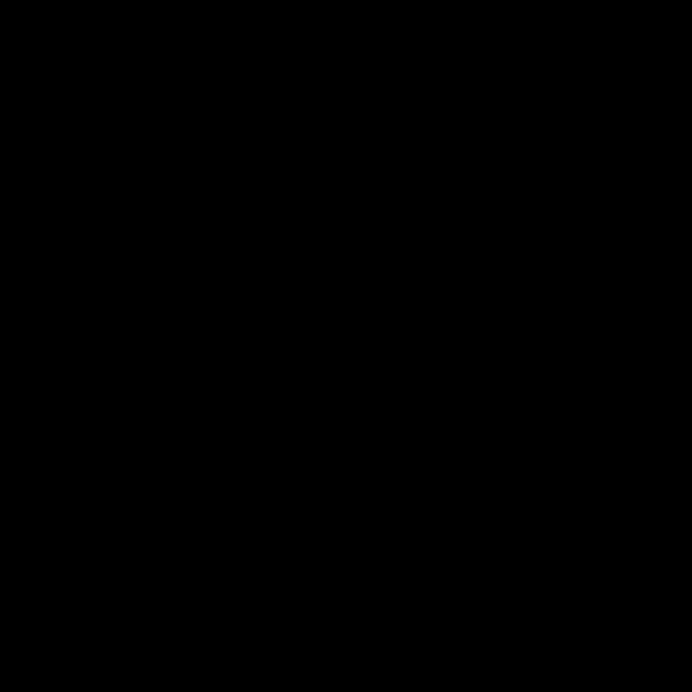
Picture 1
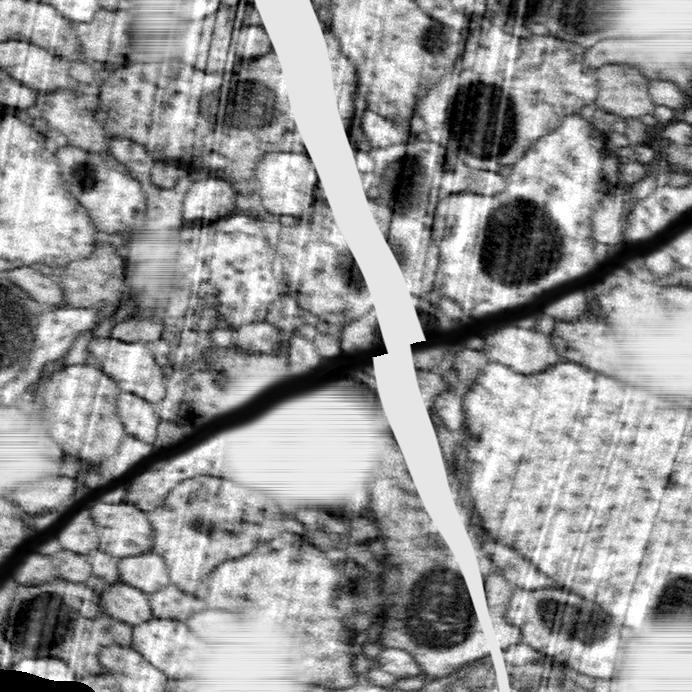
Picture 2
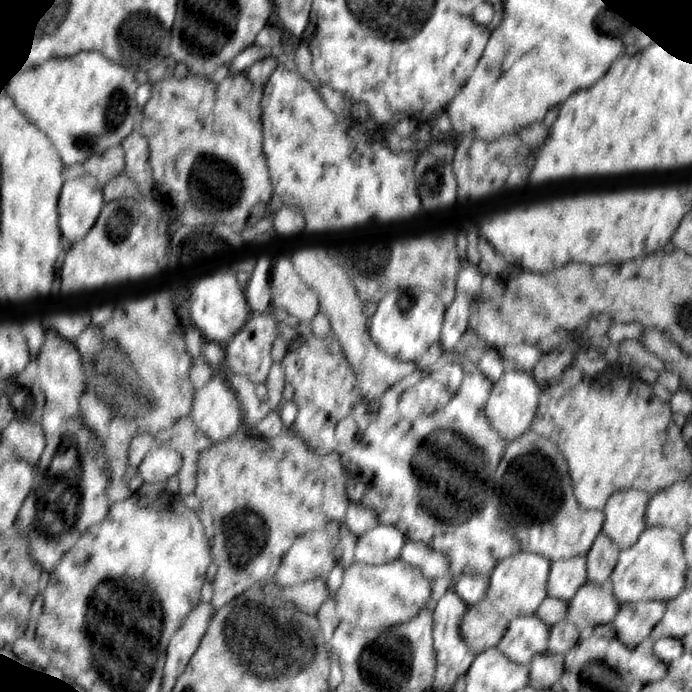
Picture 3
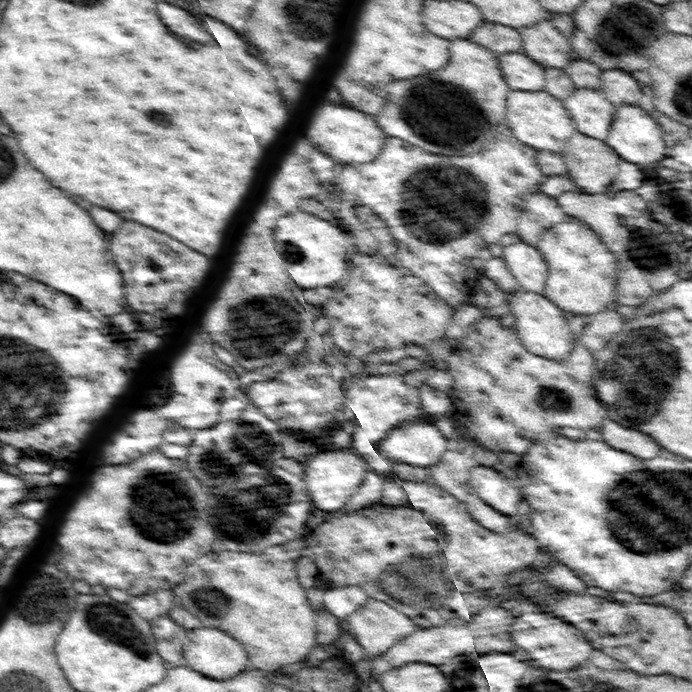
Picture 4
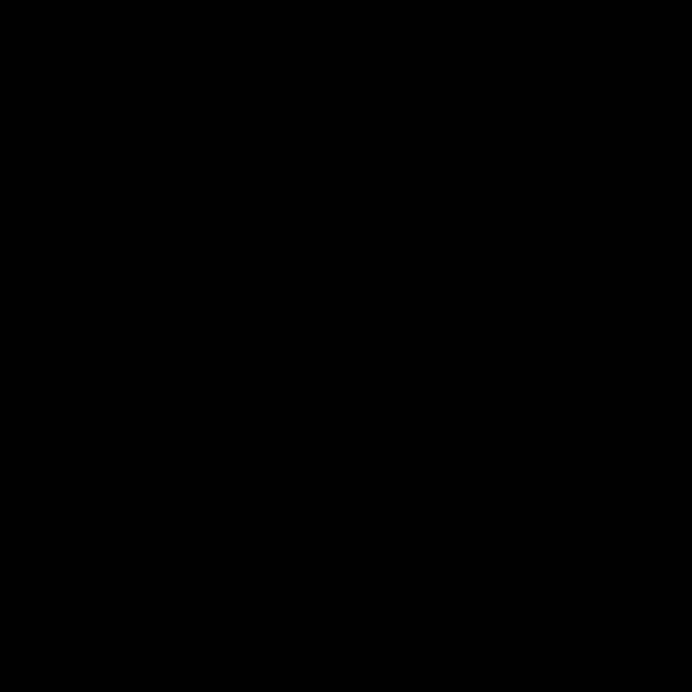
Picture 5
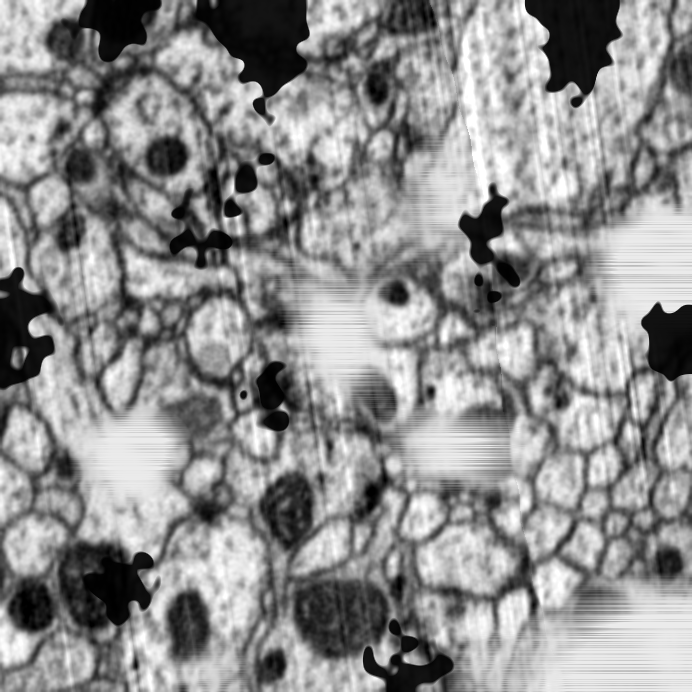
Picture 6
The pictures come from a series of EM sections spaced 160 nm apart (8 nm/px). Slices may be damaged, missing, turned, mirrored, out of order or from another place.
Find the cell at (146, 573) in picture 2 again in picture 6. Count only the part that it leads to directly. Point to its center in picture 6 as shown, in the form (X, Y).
(603, 466)

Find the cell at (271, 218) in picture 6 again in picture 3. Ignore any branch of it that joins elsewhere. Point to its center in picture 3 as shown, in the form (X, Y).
(375, 373)

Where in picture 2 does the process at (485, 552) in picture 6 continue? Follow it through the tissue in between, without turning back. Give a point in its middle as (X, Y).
(79, 400)

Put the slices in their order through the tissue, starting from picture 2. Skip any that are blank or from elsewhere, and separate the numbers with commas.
2, 4, 3, 6

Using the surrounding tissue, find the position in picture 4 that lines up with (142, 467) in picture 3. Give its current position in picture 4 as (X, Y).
(496, 505)

